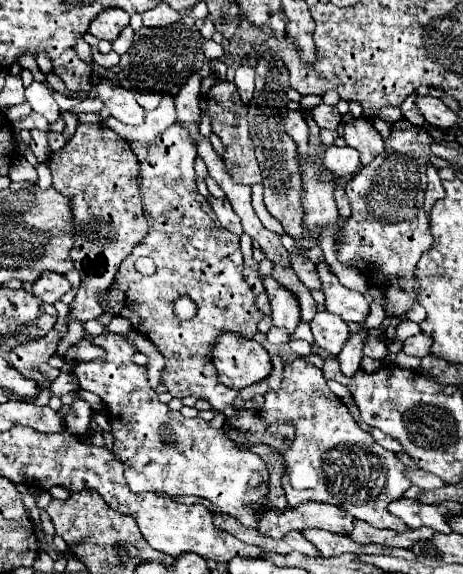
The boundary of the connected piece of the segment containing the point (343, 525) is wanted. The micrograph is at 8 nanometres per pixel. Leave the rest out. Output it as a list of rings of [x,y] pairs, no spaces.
[[[307,502],[299,508],[283,510],[283,512],[265,512],[259,518],[259,532],[269,538],[283,538],[291,530],[307,530],[307,528],[323,528],[333,534],[351,534],[355,526],[355,518],[341,508]]]

